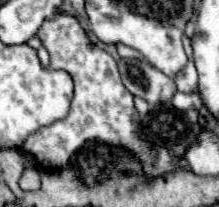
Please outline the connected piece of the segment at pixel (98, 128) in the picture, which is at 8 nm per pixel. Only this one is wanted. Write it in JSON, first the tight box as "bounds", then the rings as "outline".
{"bounds":[23,16,173,176],"outline":[[[55,16],[53,20],[45,20],[37,34],[43,40],[43,46],[51,54],[51,68],[67,70],[75,82],[75,96],[71,102],[71,110],[63,120],[49,124],[47,128],[37,130],[27,138],[23,150],[33,154],[39,170],[55,170],[67,168],[69,158],[87,142],[97,140],[103,144],[121,146],[131,150],[143,162],[143,170],[147,176],[161,176],[173,168],[171,154],[167,148],[151,146],[139,138],[139,114],[133,106],[133,96],[125,92],[121,84],[117,62],[101,48],[91,44],[85,30],[81,30],[77,18],[73,16]]]}

